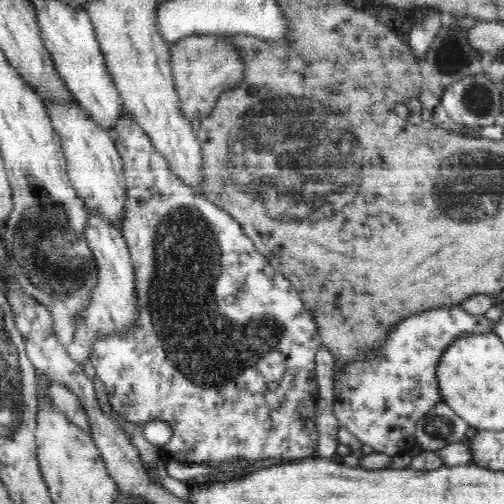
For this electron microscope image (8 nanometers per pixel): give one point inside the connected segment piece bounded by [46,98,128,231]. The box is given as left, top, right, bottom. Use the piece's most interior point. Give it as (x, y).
(95, 169)

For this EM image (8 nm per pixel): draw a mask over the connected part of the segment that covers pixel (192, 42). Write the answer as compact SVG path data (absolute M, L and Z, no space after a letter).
M194 34L171 44L170 51L170 66L181 112L190 123L200 122L208 116L216 106L217 98L226 90L236 87L244 78L242 54L224 36Z

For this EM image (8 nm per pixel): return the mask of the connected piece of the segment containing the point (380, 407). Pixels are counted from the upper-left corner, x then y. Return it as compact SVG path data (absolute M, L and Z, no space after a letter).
M461 305L442 306L427 309L426 312L416 312L398 322L386 340L380 344L376 354L362 354L358 360L348 364L346 368L334 368L334 415L341 427L348 429L364 445L372 447L373 451L386 454L389 457L399 456L398 442L414 440L417 420L426 414L433 404L443 401L438 381L436 367L444 349L461 334L484 334L492 332L493 322L483 314L470 314Z

